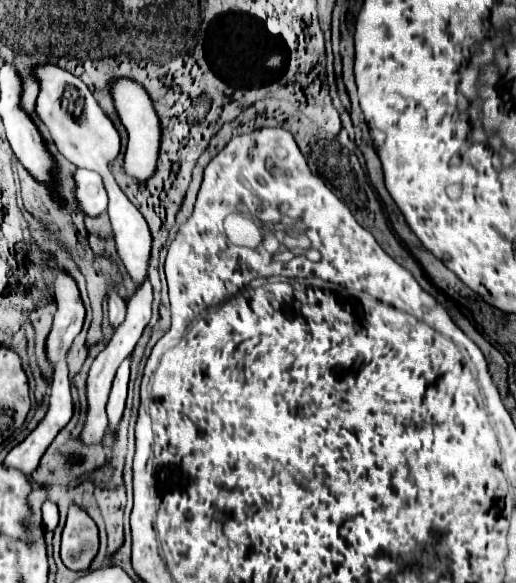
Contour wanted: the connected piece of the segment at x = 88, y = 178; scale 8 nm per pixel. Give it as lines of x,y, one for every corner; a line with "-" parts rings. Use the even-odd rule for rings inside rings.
76,168
72,176
76,184
74,194
76,194
78,210
90,218
96,218
98,214
102,214
108,206
108,196
106,196
106,188
100,174
92,170

